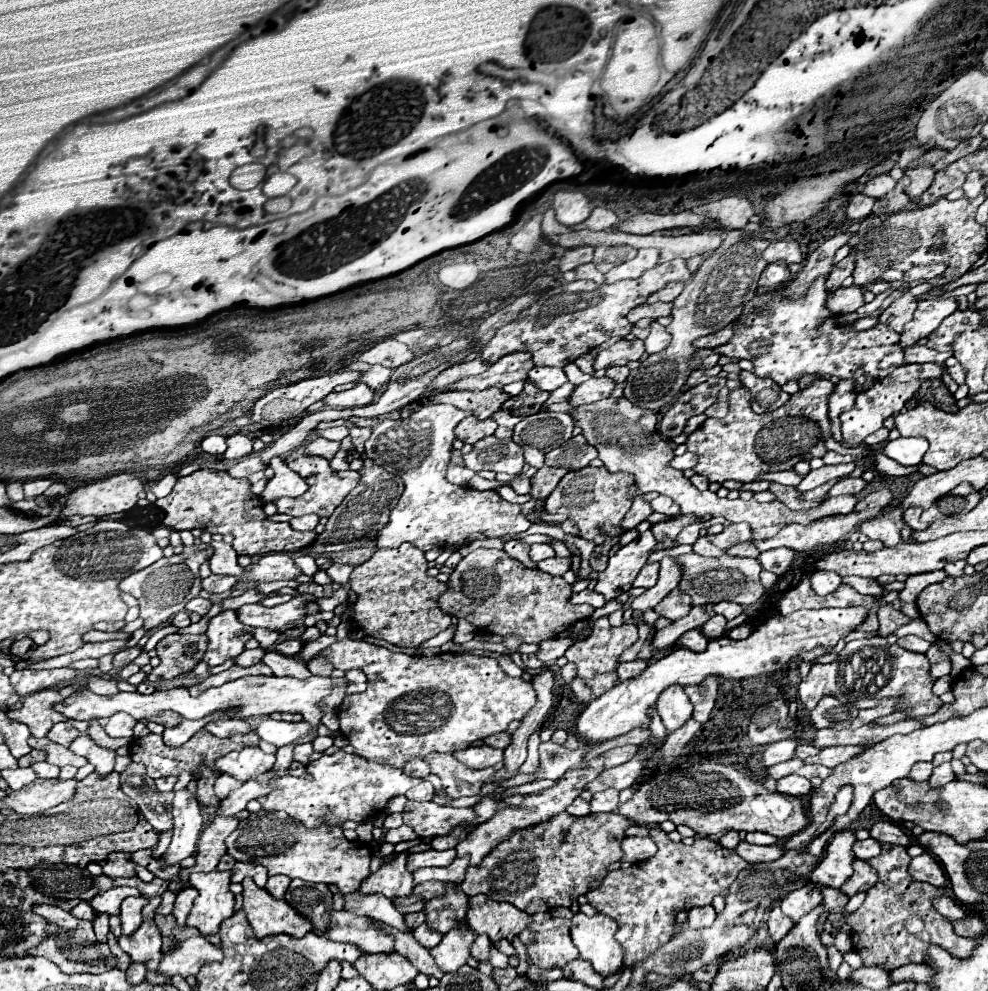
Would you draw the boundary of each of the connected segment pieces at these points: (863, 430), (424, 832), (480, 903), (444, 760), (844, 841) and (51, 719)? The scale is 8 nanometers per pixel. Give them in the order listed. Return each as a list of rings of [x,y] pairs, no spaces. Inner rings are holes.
[[[903,364],[889,378],[875,382],[869,390],[859,392],[855,406],[849,412],[841,414],[843,440],[849,444],[861,444],[869,434],[873,434],[875,430],[879,430],[883,426],[885,418],[897,414],[911,400],[913,392],[919,390],[919,386],[931,378],[941,378],[941,366],[937,366],[937,364],[923,364],[923,366],[921,364]]]
[[[407,800],[403,820],[413,826],[419,838],[433,838],[451,832],[459,824],[469,824],[475,820],[475,812],[473,808],[443,808],[435,802]]]
[[[473,896],[469,898],[467,922],[473,932],[487,934],[491,942],[499,942],[501,938],[507,938],[511,942],[533,920],[529,914],[513,908],[507,902],[495,902],[487,900],[485,896]]]
[[[439,752],[429,754],[425,760],[427,760],[431,772],[441,778],[443,792],[449,798],[479,796],[483,784],[497,770],[497,766],[483,768],[483,770],[473,770],[473,768],[467,768],[465,764],[461,764],[453,754],[439,754]]]
[[[845,828],[841,832],[835,832],[835,836],[829,840],[829,846],[825,848],[823,862],[811,872],[809,880],[815,884],[825,884],[831,888],[839,888],[851,874],[853,874],[853,842],[855,842],[855,830]]]
[[[53,688],[39,690],[37,694],[25,696],[17,704],[17,708],[13,708],[13,710],[7,712],[7,716],[11,720],[15,720],[15,722],[27,724],[29,730],[31,730],[31,734],[35,738],[43,738],[43,736],[47,736],[47,732],[51,730],[53,724],[67,720],[63,714],[59,714],[53,708],[61,700],[63,700],[63,696],[57,690],[53,690]]]

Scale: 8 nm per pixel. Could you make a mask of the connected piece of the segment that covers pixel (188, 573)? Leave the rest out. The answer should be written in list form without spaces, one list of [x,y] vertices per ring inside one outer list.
[[[205,544],[205,550],[183,550],[181,554],[173,554],[171,558],[161,558],[153,562],[149,568],[143,568],[139,572],[133,572],[125,576],[119,582],[119,588],[123,592],[129,592],[139,602],[139,618],[143,618],[143,628],[149,632],[161,624],[165,624],[171,616],[181,612],[185,604],[199,596],[201,592],[201,578],[199,578],[199,566],[207,562],[213,556],[213,548]]]

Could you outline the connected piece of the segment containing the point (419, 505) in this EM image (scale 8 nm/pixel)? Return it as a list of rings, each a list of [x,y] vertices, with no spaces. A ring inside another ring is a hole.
[[[425,402],[407,420],[383,420],[373,428],[371,438],[365,442],[367,458],[381,464],[387,472],[401,476],[405,484],[397,506],[391,510],[389,522],[377,532],[377,548],[397,548],[403,542],[421,550],[463,546],[473,540],[515,536],[531,526],[521,512],[523,506],[509,504],[499,492],[479,492],[447,482],[445,472],[455,440],[453,430],[465,416],[467,414],[455,406]]]

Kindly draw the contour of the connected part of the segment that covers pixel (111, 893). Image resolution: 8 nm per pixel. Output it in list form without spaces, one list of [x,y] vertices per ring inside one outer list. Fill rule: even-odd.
[[[121,886],[121,888],[113,888],[113,890],[107,890],[105,894],[97,894],[93,900],[89,900],[89,906],[97,912],[97,914],[119,914],[119,906],[125,898],[129,896],[139,896],[139,890],[137,888],[127,888],[127,886]]]

